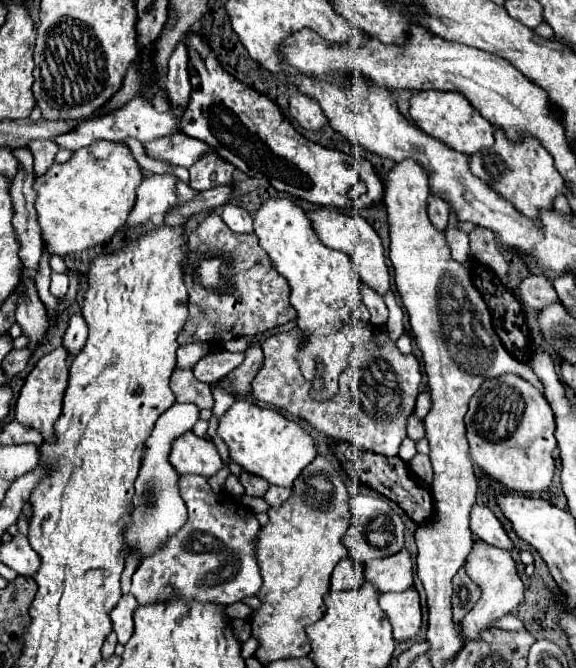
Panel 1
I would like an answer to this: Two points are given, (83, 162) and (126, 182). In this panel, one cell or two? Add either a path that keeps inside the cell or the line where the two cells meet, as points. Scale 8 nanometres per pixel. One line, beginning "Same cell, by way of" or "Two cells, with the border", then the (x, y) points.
Same cell, by way of (102, 178)

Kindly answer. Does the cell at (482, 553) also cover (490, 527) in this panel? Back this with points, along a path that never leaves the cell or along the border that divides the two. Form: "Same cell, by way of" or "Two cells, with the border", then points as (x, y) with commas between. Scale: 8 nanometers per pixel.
Two cells, with the border (474, 538), (484, 540), (486, 544), (492, 545), (493, 547), (503, 548), (504, 550), (511, 550), (513, 552)

